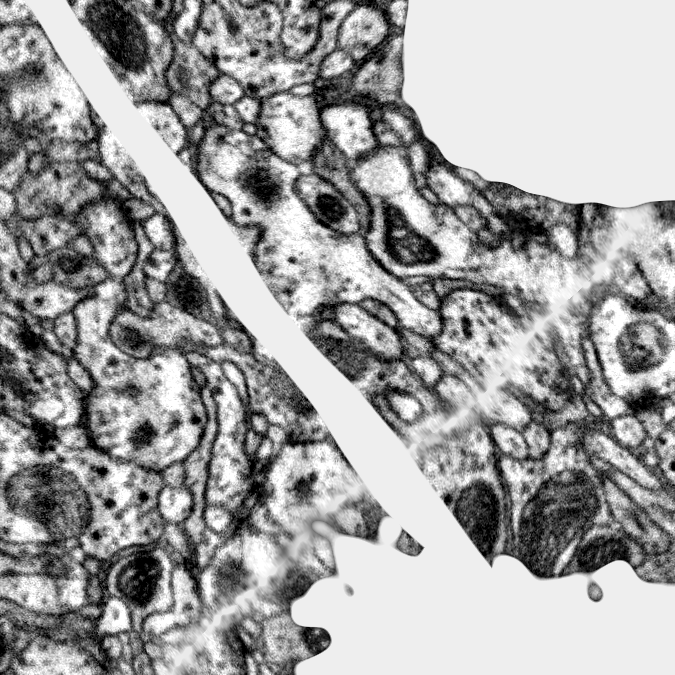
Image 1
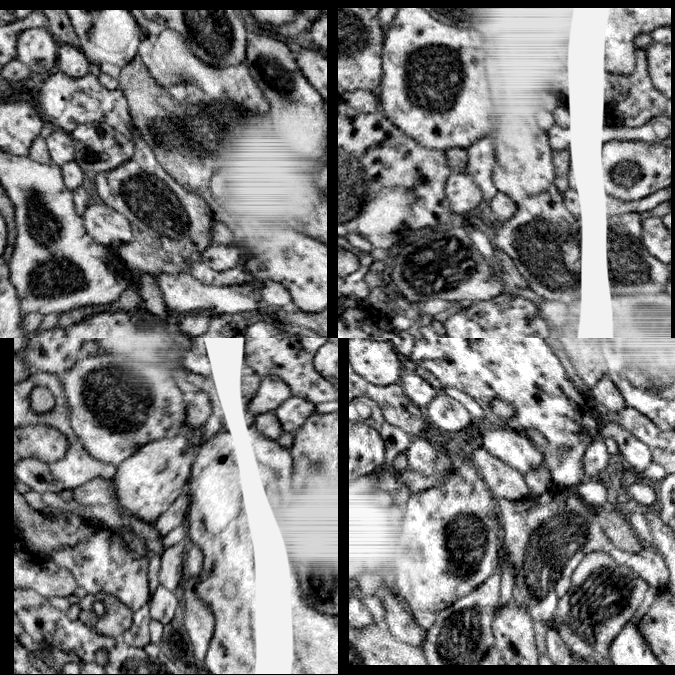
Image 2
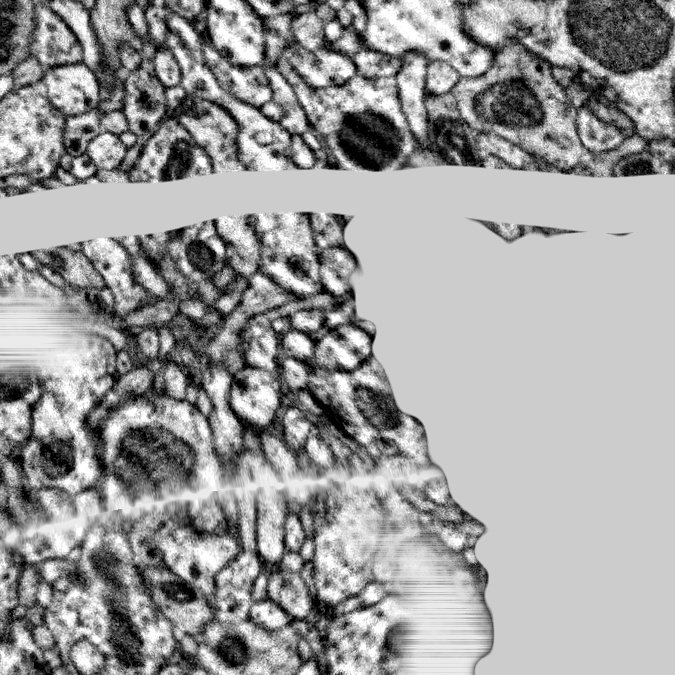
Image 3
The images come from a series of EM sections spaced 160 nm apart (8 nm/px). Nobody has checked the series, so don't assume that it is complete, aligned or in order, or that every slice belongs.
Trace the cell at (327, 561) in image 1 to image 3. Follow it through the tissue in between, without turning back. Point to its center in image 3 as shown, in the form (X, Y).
(270, 512)

